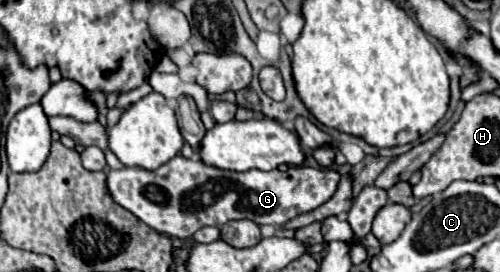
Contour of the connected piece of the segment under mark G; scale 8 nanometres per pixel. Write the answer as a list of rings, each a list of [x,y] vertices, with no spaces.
[[[181,153],[174,156],[170,162],[162,164],[156,170],[144,170],[140,166],[112,170],[108,174],[108,188],[114,200],[130,210],[134,216],[138,216],[144,224],[148,224],[152,230],[166,232],[170,236],[176,236],[180,240],[190,238],[196,230],[204,226],[222,226],[228,220],[236,218],[248,218],[256,224],[270,224],[270,226],[282,226],[290,222],[292,218],[310,212],[318,206],[322,206],[330,196],[336,192],[340,182],[340,172],[332,168],[310,168],[310,166],[290,166],[288,170],[248,170],[248,172],[228,172],[228,170],[216,170],[214,166],[204,166],[204,162],[184,158]]]

